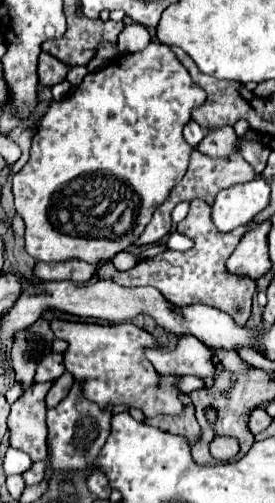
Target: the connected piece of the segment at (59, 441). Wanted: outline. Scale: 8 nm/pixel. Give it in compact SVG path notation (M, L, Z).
M75 382L71 386L69 394L53 410L47 410L47 428L49 428L51 454L45 462L33 464L31 470L27 470L23 474L27 486L41 482L43 472L49 464L53 464L53 470L85 470L87 466L91 466L91 462L95 460L95 454L99 454L99 450L103 448L103 442L107 440L111 410L113 410L113 406L107 406L103 410L99 404L87 400L83 396L83 390L81 390L79 382Z

